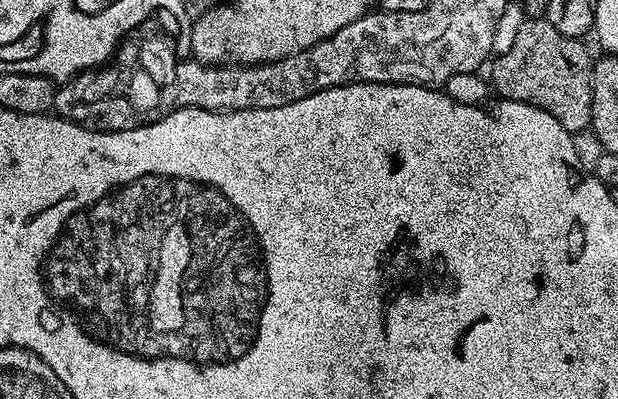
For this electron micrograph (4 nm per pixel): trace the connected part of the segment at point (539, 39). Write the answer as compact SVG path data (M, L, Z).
M545 18L524 19L513 47L490 61L490 87L494 91L496 88L502 99L525 102L529 106L537 106L537 110L545 110L545 114L553 114L553 118L557 118L569 133L586 133L591 127L593 106L593 55L583 43L582 39L565 38L565 34L559 33Z

